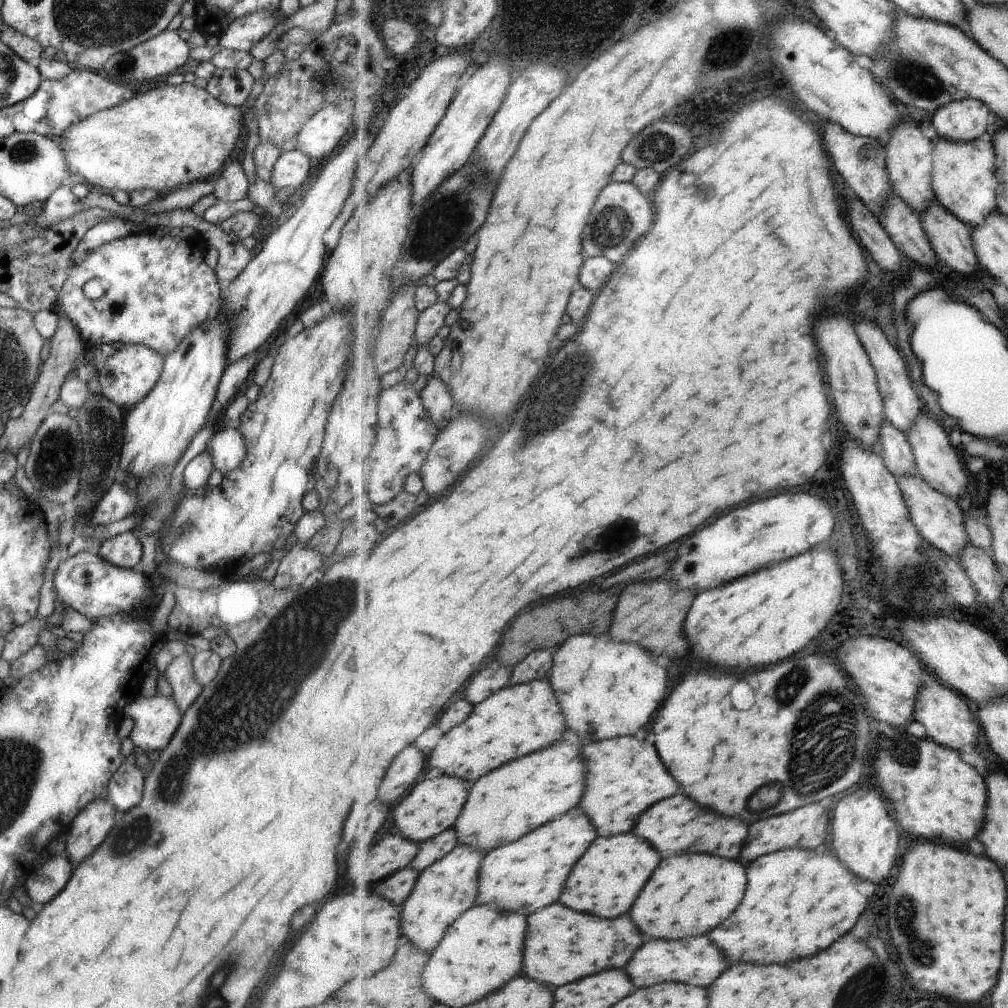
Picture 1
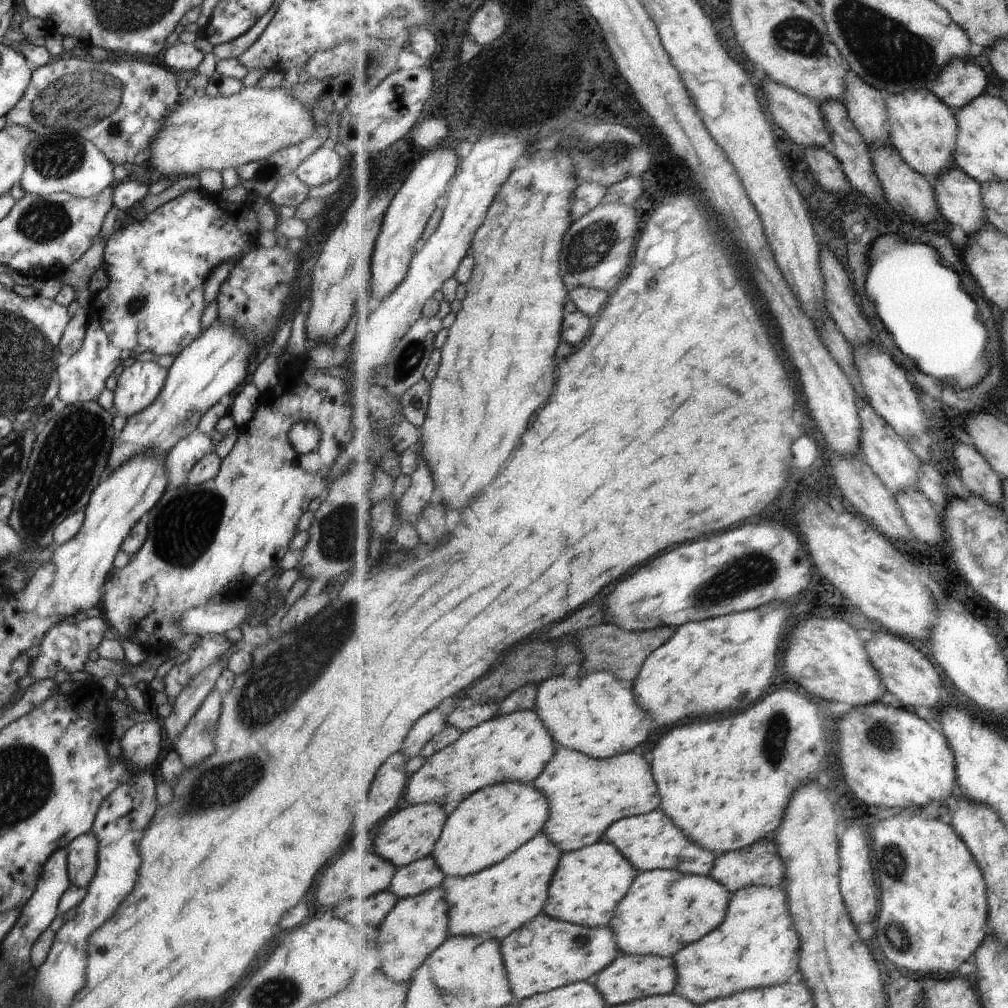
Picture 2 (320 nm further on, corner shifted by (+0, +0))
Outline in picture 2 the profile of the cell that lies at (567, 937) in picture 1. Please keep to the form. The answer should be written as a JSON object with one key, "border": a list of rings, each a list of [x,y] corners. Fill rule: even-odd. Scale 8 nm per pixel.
{"border":[[[542,914],[532,920],[532,924],[528,924],[524,930],[518,929],[502,941],[504,958],[508,960],[507,967],[512,972],[511,983],[516,996],[522,998],[522,1001],[572,983],[592,981],[599,972],[625,955],[619,948],[618,937],[611,926],[585,927]],[[524,930],[532,930],[534,936],[531,944],[520,942],[520,934],[524,934]]]}

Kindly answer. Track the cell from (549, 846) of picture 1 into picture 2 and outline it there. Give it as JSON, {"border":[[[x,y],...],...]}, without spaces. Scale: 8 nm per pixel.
{"border":[[[542,832],[495,867],[467,877],[448,877],[443,886],[450,904],[451,938],[480,936],[488,932],[502,942],[532,922],[547,906],[551,882],[565,854]]]}

